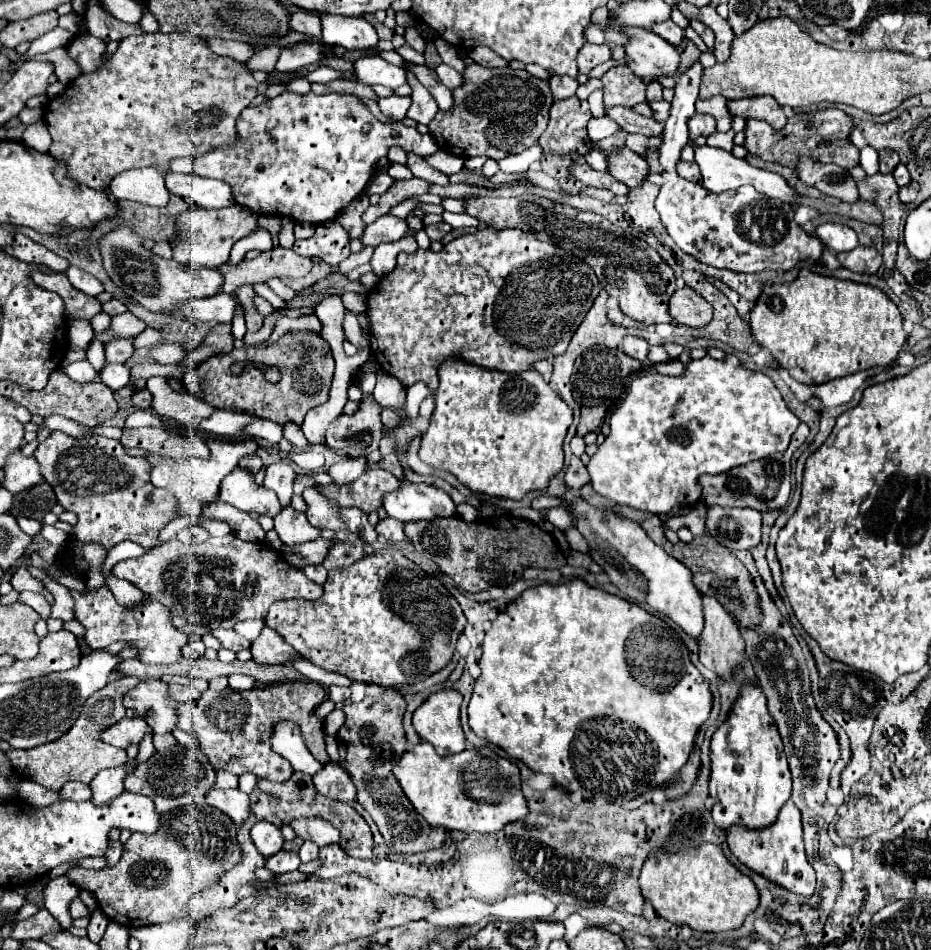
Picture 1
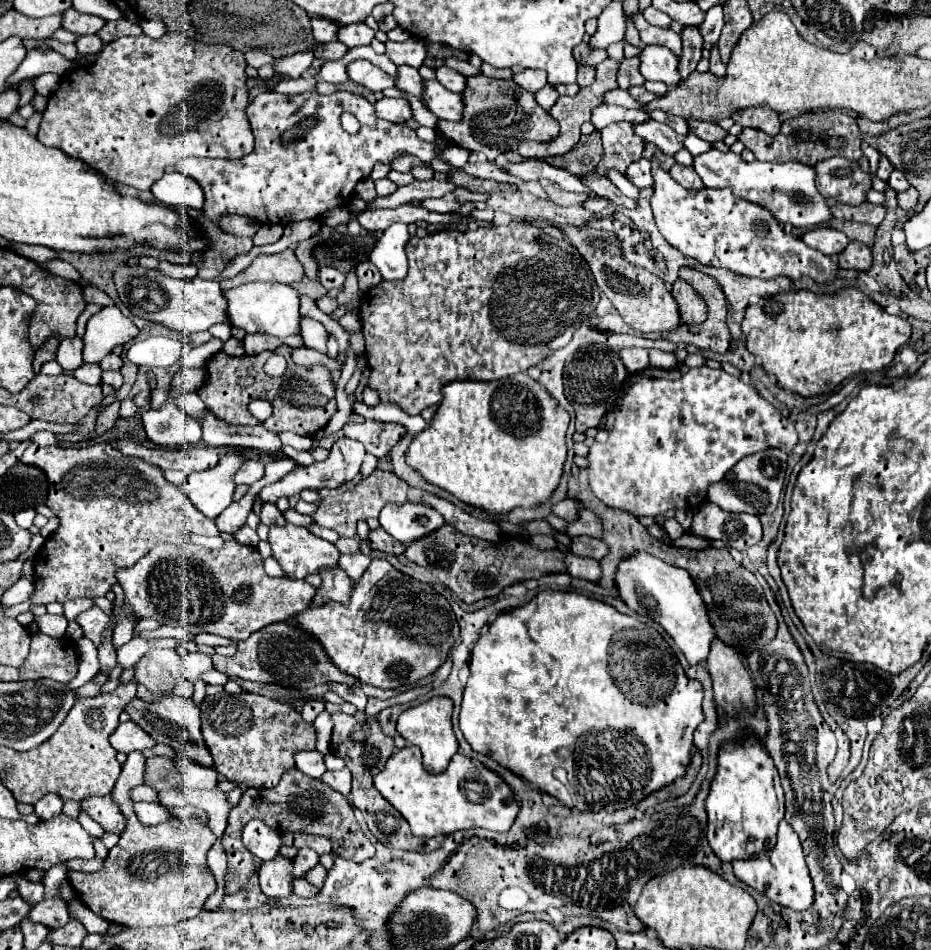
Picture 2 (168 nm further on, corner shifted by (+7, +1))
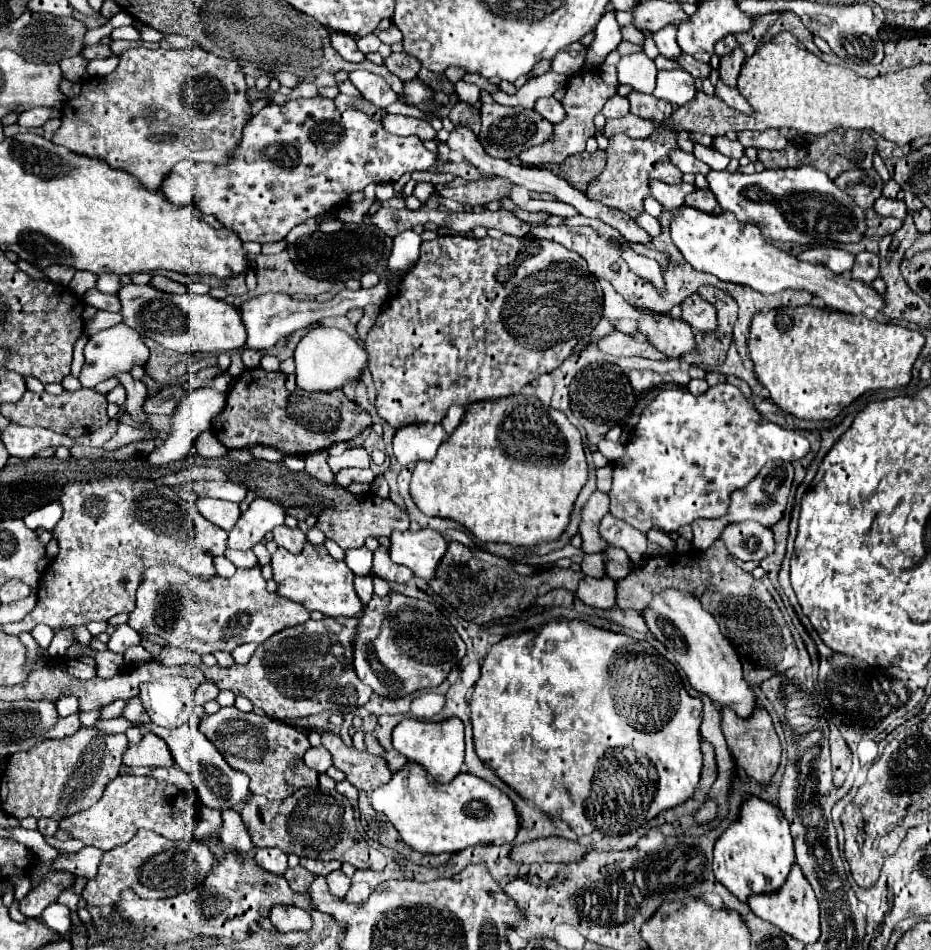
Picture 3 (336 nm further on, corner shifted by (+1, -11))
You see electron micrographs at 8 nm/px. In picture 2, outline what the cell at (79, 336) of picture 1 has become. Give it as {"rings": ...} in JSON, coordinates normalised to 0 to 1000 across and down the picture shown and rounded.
{"rings":[[[76,354],[76,356],[66,358],[59,379],[72,392],[78,392],[81,387],[85,387],[89,383],[89,358],[85,354]]]}

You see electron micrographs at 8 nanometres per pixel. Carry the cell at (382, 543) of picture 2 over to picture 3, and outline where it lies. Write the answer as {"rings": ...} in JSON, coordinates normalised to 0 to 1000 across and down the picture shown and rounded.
{"rings":[[[407,575],[403,579],[403,585],[401,585],[401,604],[416,611],[416,613],[429,613],[429,615],[435,615],[439,613],[439,608],[444,606],[444,602],[439,598],[431,598],[429,594],[420,592],[418,587],[418,579]]]}

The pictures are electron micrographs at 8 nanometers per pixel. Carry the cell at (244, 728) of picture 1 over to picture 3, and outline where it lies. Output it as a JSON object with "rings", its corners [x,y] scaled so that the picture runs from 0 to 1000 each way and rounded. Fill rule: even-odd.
{"rings":[[[248,743],[216,756],[216,771],[248,808],[259,811],[270,819],[270,836],[280,836],[287,842],[304,842],[325,827],[338,829],[343,825],[340,813],[334,813],[325,804],[325,796],[334,787],[325,768],[304,766],[302,760],[289,758],[274,749],[257,749],[252,743]],[[289,762],[293,762],[295,768],[289,766]]]}

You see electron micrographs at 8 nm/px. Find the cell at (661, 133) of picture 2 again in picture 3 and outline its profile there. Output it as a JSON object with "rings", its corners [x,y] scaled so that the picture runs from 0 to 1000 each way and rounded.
{"rings":[[[725,158],[721,160],[721,171],[731,179],[731,181],[740,181],[740,183],[755,183],[759,185],[764,181],[764,177],[755,171],[751,171],[744,162],[734,160],[734,158]]]}

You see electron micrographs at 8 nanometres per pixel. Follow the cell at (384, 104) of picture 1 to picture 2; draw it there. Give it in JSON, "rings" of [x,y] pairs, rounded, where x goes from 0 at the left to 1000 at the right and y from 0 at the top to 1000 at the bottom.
{"rings":[[[409,103],[403,107],[405,122],[418,128],[435,128],[441,124],[441,114],[439,107],[433,103]]]}

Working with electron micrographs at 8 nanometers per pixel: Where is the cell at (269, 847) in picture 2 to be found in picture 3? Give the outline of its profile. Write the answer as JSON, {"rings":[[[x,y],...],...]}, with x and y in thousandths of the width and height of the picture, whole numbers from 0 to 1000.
{"rings":[[[276,893],[274,897],[274,907],[298,922],[304,922],[308,918],[308,899],[302,893]]]}

